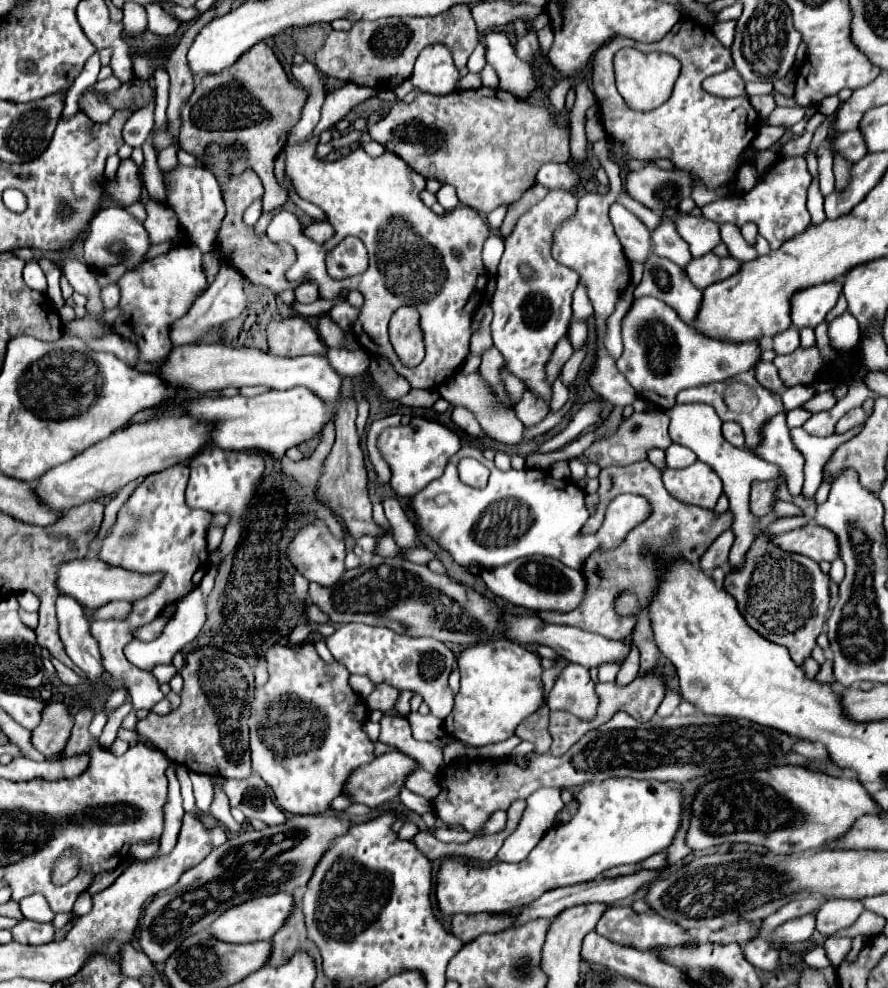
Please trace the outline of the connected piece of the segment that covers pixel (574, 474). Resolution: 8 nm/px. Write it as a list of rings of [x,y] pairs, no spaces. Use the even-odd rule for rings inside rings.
[[[572,459],[569,461],[569,468],[571,479],[578,481],[586,477],[586,465],[578,459]]]

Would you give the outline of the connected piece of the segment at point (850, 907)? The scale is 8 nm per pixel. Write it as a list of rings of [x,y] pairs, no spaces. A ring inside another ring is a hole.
[[[828,899],[816,917],[816,929],[822,935],[834,935],[840,929],[848,929],[856,923],[864,905],[854,899]]]

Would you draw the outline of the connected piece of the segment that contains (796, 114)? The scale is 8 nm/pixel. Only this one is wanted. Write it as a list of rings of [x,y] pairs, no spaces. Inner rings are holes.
[[[776,107],[768,117],[764,117],[762,121],[766,125],[782,125],[786,129],[790,129],[794,123],[804,119],[804,109],[802,107]]]

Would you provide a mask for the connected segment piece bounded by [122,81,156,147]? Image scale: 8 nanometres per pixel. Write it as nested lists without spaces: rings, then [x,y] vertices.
[[[152,81],[152,103],[148,103],[148,107],[142,107],[140,111],[136,111],[128,123],[124,125],[124,141],[130,147],[142,147],[144,141],[148,139],[152,127],[154,127],[154,107],[156,107],[156,83]]]

